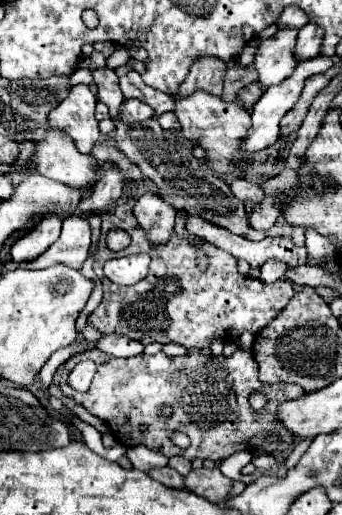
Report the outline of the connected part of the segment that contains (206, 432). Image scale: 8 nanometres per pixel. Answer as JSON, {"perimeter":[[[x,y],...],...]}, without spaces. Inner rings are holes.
{"perimeter":[[[90,349],[80,355],[70,357],[64,365],[58,367],[54,375],[54,383],[62,389],[64,395],[72,397],[76,403],[86,407],[92,415],[100,417],[114,437],[118,437],[118,443],[124,447],[134,445],[146,445],[148,449],[160,451],[166,457],[184,455],[188,459],[200,457],[200,459],[212,459],[212,461],[224,461],[236,451],[254,451],[258,447],[270,451],[284,451],[294,447],[294,435],[288,433],[280,425],[280,433],[276,437],[266,439],[264,427],[266,427],[266,411],[270,413],[270,421],[276,421],[276,407],[280,405],[278,399],[282,399],[282,393],[286,393],[286,399],[298,399],[304,391],[300,385],[264,385],[258,381],[258,367],[248,351],[234,351],[230,357],[226,355],[212,355],[210,349],[192,349],[190,353],[182,357],[168,357],[162,351],[156,355],[136,355],[128,359],[112,357],[100,349]],[[90,359],[96,363],[96,375],[92,379],[92,385],[86,393],[80,393],[70,387],[68,375],[70,371],[82,361]],[[254,389],[260,389],[268,395],[268,407],[262,411],[256,411],[256,423],[258,429],[254,435],[226,435],[226,411],[254,411],[248,405],[248,397]],[[170,405],[172,415],[164,417],[162,407]],[[140,425],[146,425],[148,431],[142,433]],[[182,431],[190,437],[190,447],[180,449],[172,443],[170,433]]]}

